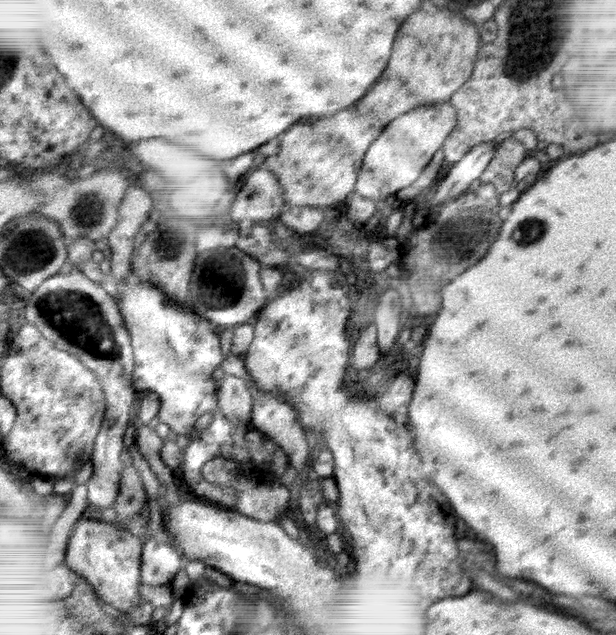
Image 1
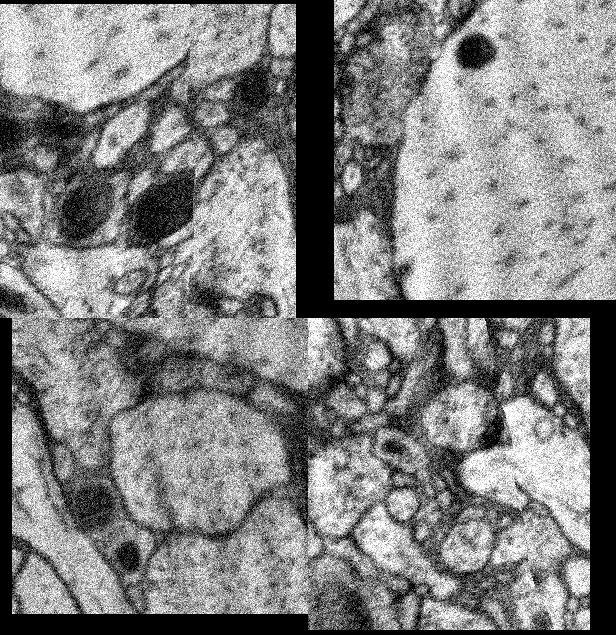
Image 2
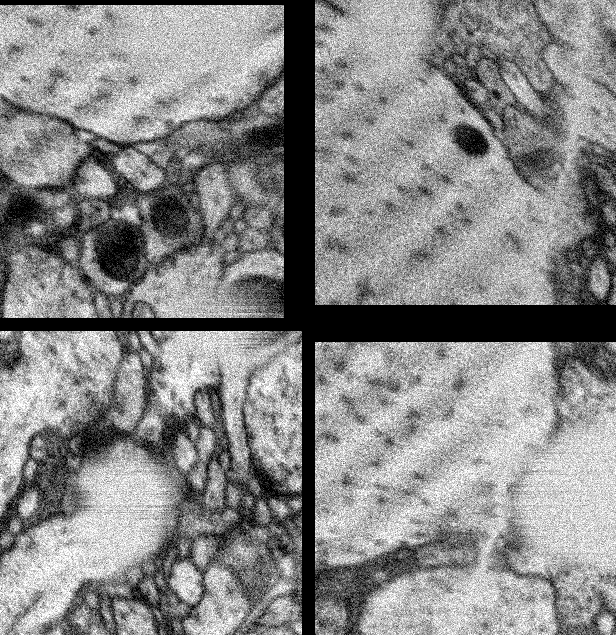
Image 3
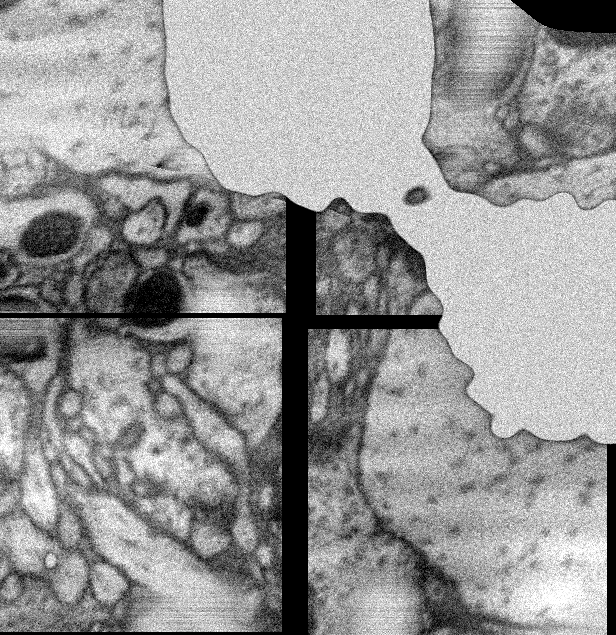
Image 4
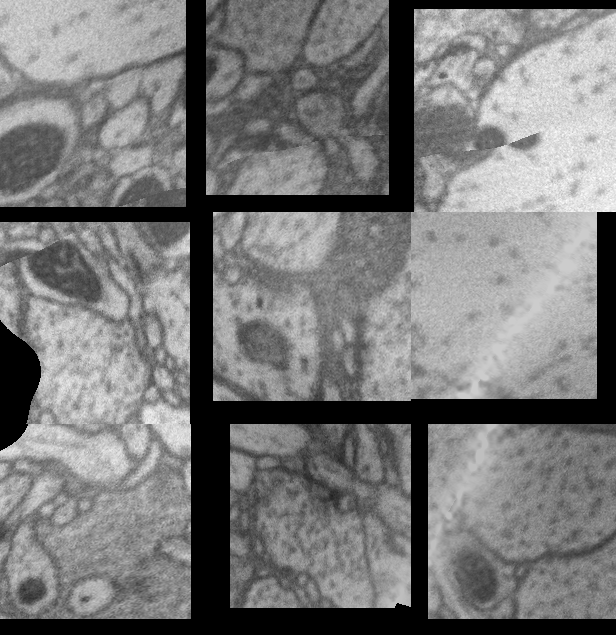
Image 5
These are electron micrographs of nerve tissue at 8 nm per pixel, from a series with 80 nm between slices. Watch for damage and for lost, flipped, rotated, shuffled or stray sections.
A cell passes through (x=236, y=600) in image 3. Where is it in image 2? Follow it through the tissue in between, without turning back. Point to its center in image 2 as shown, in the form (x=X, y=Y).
(x=389, y=542)

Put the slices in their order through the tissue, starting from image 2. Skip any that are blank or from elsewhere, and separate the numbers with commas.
2, 3, 1, 4, 5

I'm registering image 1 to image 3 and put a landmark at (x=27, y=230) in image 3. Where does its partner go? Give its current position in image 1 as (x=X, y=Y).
(x=324, y=263)

